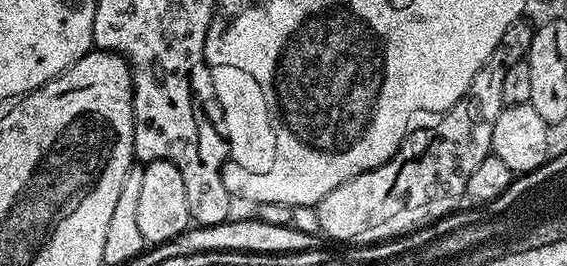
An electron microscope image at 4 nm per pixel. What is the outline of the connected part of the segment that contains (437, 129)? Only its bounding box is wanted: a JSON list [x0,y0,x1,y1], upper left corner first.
[315,20,534,244]

